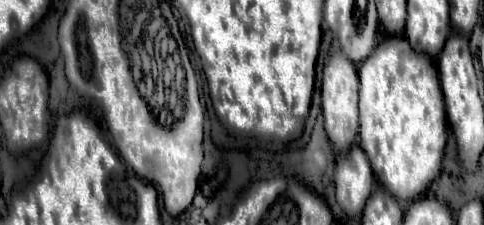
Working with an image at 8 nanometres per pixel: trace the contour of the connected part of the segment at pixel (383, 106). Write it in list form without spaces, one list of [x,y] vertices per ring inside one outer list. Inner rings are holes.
[[[383,36],[357,72],[361,80],[359,144],[367,152],[375,176],[399,202],[423,194],[437,178],[447,146],[447,116],[443,116],[443,92],[439,92],[439,74],[433,60],[415,52],[405,36]]]

